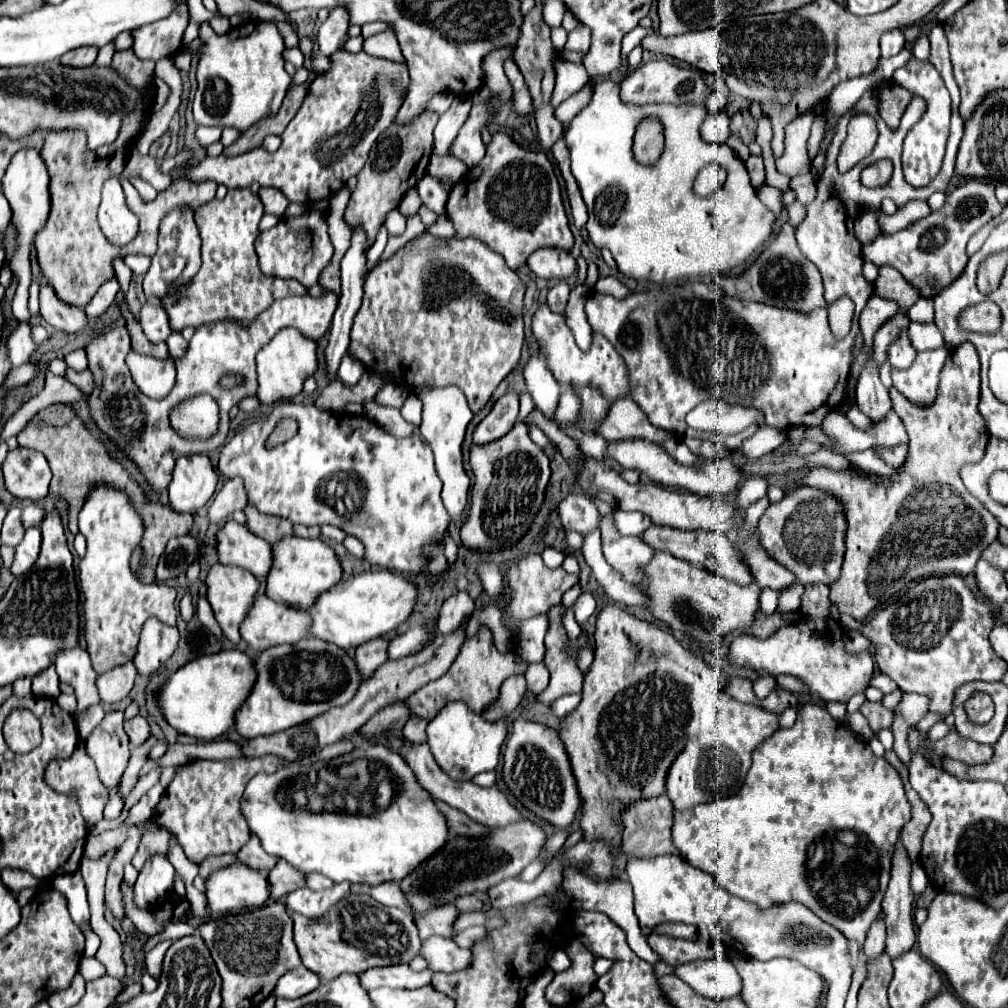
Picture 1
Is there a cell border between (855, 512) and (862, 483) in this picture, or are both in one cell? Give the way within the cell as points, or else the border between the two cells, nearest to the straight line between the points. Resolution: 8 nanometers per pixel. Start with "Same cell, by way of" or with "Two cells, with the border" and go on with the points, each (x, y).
Same cell, by way of (854, 506)

